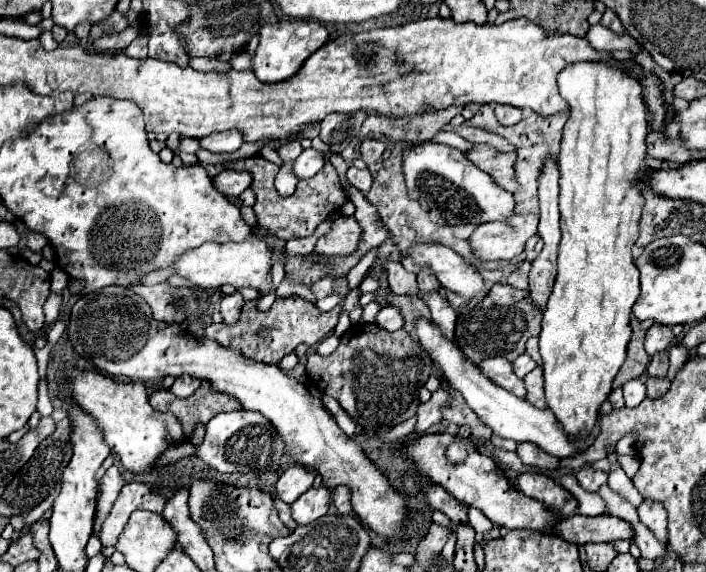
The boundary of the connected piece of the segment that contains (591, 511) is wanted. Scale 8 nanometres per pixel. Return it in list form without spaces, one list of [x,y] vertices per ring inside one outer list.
[[[569,473],[569,475],[563,475],[559,479],[561,487],[565,487],[575,499],[577,499],[577,513],[579,515],[587,515],[587,517],[595,517],[595,515],[603,515],[607,513],[607,505],[603,499],[599,499],[597,493],[589,493],[585,491],[577,481],[575,477]]]

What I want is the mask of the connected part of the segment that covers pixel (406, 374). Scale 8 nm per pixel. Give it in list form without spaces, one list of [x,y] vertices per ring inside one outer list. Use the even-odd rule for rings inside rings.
[[[375,323],[365,325],[353,325],[343,337],[331,355],[323,357],[317,353],[311,353],[307,359],[307,375],[309,379],[329,397],[337,399],[339,405],[347,411],[347,415],[365,431],[365,433],[377,433],[383,427],[395,427],[409,417],[415,415],[419,405],[419,389],[425,385],[429,373],[433,369],[433,361],[429,353],[409,337],[405,329],[399,329],[395,333],[379,329]]]

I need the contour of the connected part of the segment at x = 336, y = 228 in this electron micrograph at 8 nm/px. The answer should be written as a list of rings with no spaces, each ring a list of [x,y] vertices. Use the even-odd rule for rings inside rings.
[[[339,217],[333,223],[329,235],[321,237],[315,245],[315,251],[321,255],[351,255],[357,251],[361,241],[361,227],[355,217]]]

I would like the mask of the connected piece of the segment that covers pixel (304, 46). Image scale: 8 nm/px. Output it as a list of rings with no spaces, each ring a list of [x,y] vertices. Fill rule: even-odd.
[[[289,19],[289,21],[277,21],[273,25],[263,25],[259,29],[259,45],[253,55],[253,71],[265,83],[283,81],[295,75],[305,63],[305,59],[313,55],[327,39],[329,39],[329,31],[325,29],[325,25],[317,21]]]

